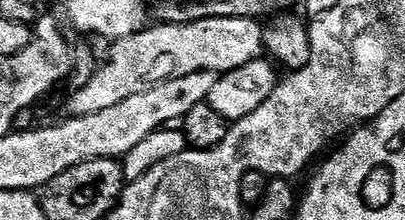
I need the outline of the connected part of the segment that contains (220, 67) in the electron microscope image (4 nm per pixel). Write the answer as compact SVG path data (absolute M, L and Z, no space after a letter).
M207 18L190 24L147 26L141 32L116 41L109 52L109 61L102 63L91 82L68 98L70 117L99 114L107 106L119 106L131 94L143 94L156 84L171 78L183 78L196 72L223 73L247 66L247 62L262 59L265 34L256 19Z

